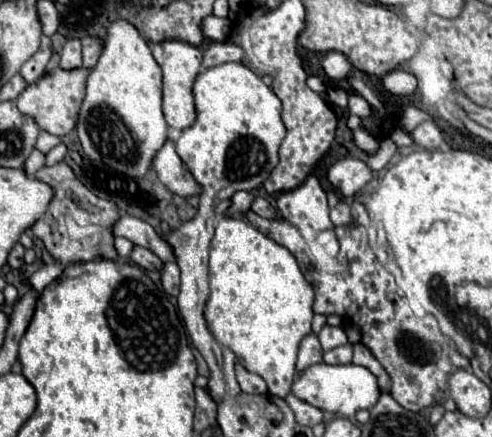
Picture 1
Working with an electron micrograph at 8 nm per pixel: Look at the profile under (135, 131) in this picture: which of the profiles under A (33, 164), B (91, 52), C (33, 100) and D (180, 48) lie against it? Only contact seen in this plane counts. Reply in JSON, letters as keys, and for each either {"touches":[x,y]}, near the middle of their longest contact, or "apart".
{"A":"apart","B":{"touches":[99,53]},"C":{"touches":[82,101]},"D":{"touches":[162,87]}}

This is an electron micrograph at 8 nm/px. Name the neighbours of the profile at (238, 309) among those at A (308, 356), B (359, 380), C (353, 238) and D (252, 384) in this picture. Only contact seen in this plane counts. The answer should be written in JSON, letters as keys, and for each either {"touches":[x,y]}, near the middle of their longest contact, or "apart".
{"A":{"touches":[297,351]},"B":{"touches":[291,383]},"C":{"touches":[291,253]},"D":{"touches":[253,373]}}

